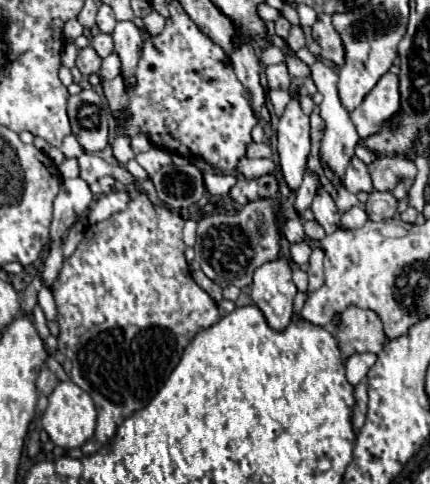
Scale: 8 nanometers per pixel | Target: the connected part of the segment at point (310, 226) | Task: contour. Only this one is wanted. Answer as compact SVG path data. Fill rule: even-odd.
M305 221L305 233L309 235L309 239L321 240L326 234L323 227L317 221Z

